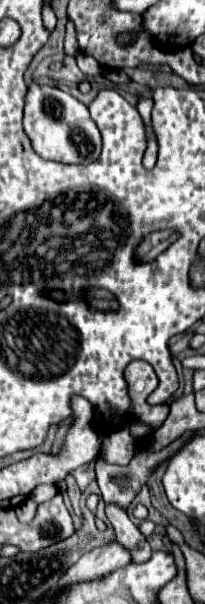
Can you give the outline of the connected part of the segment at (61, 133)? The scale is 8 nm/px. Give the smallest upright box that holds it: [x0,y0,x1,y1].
[24,83,100,165]

